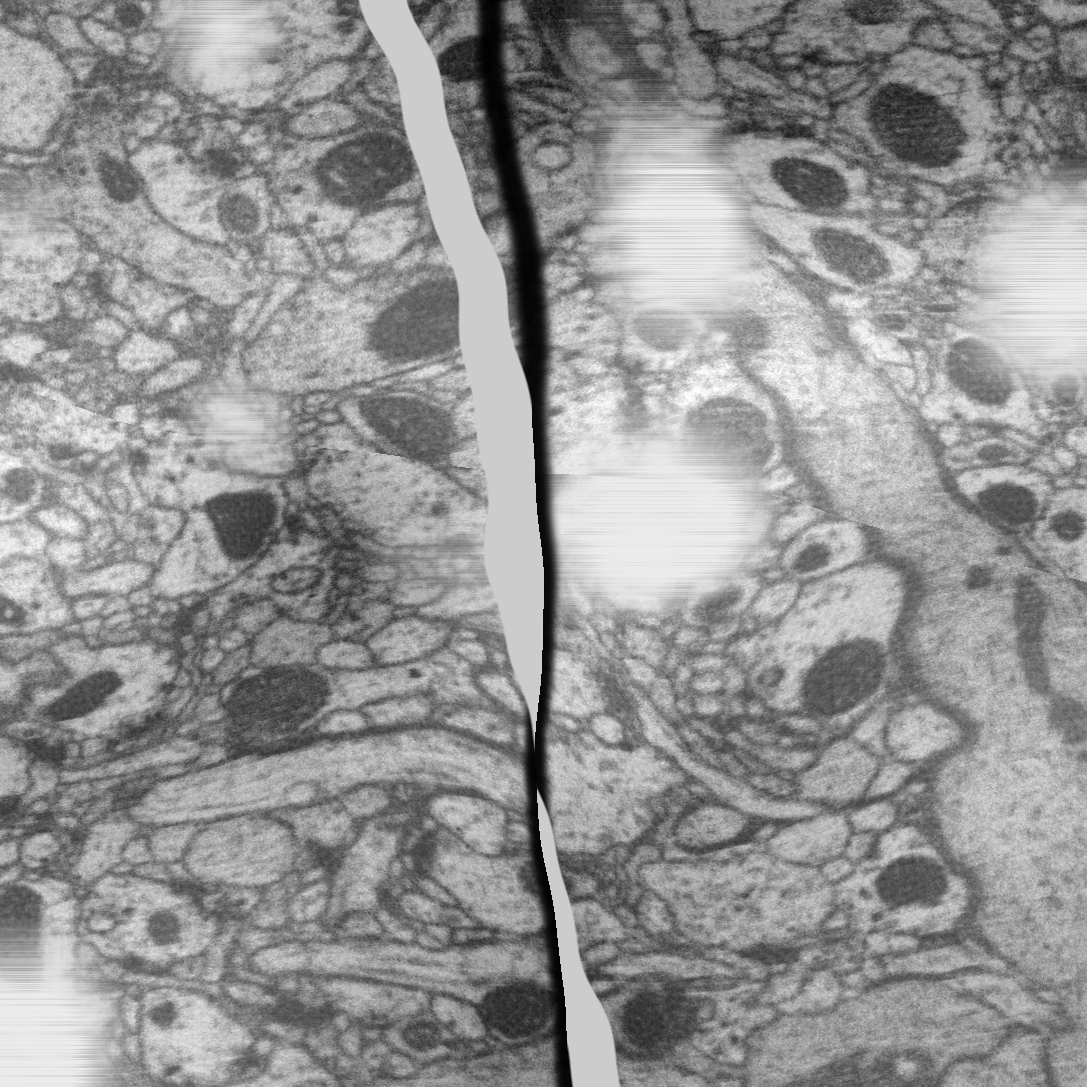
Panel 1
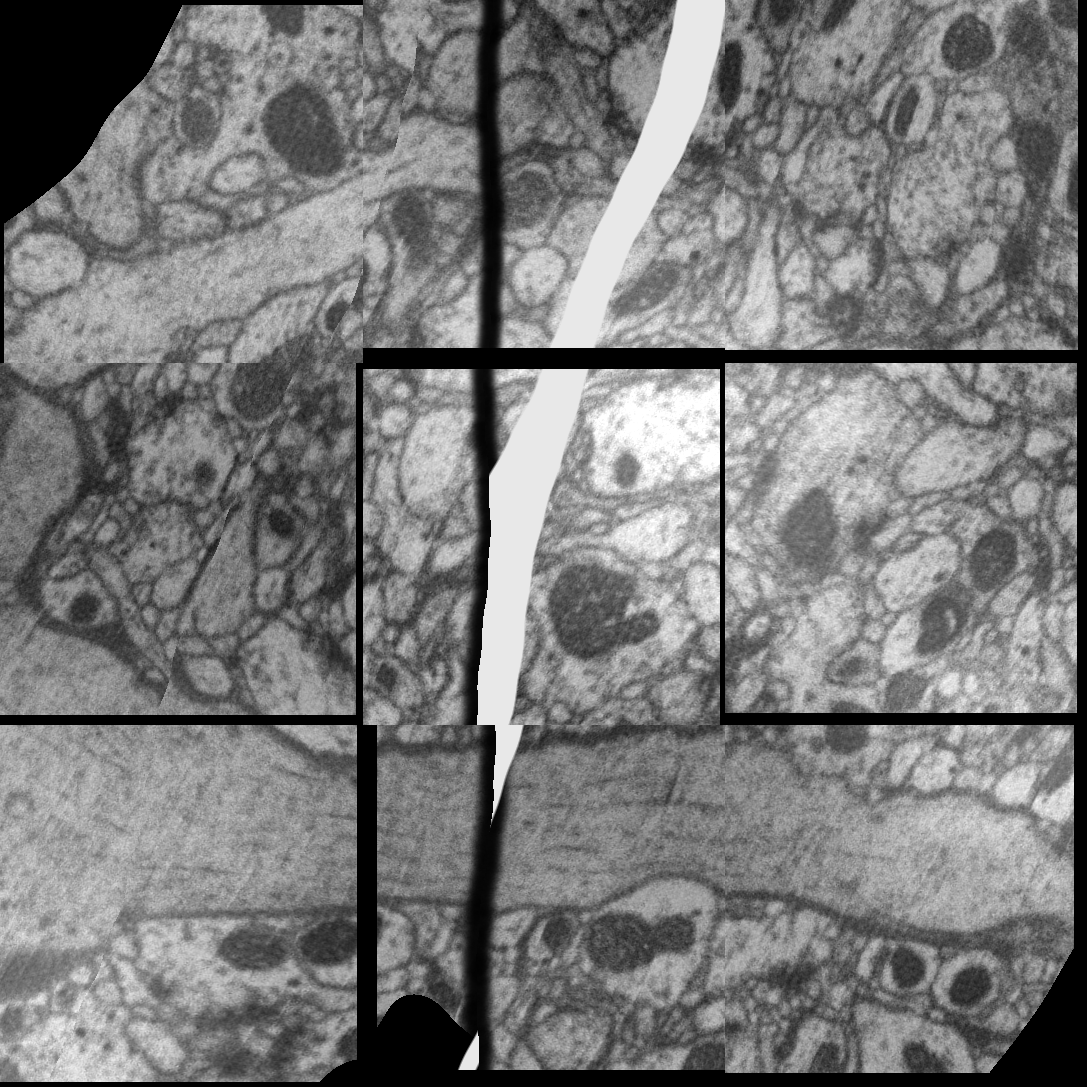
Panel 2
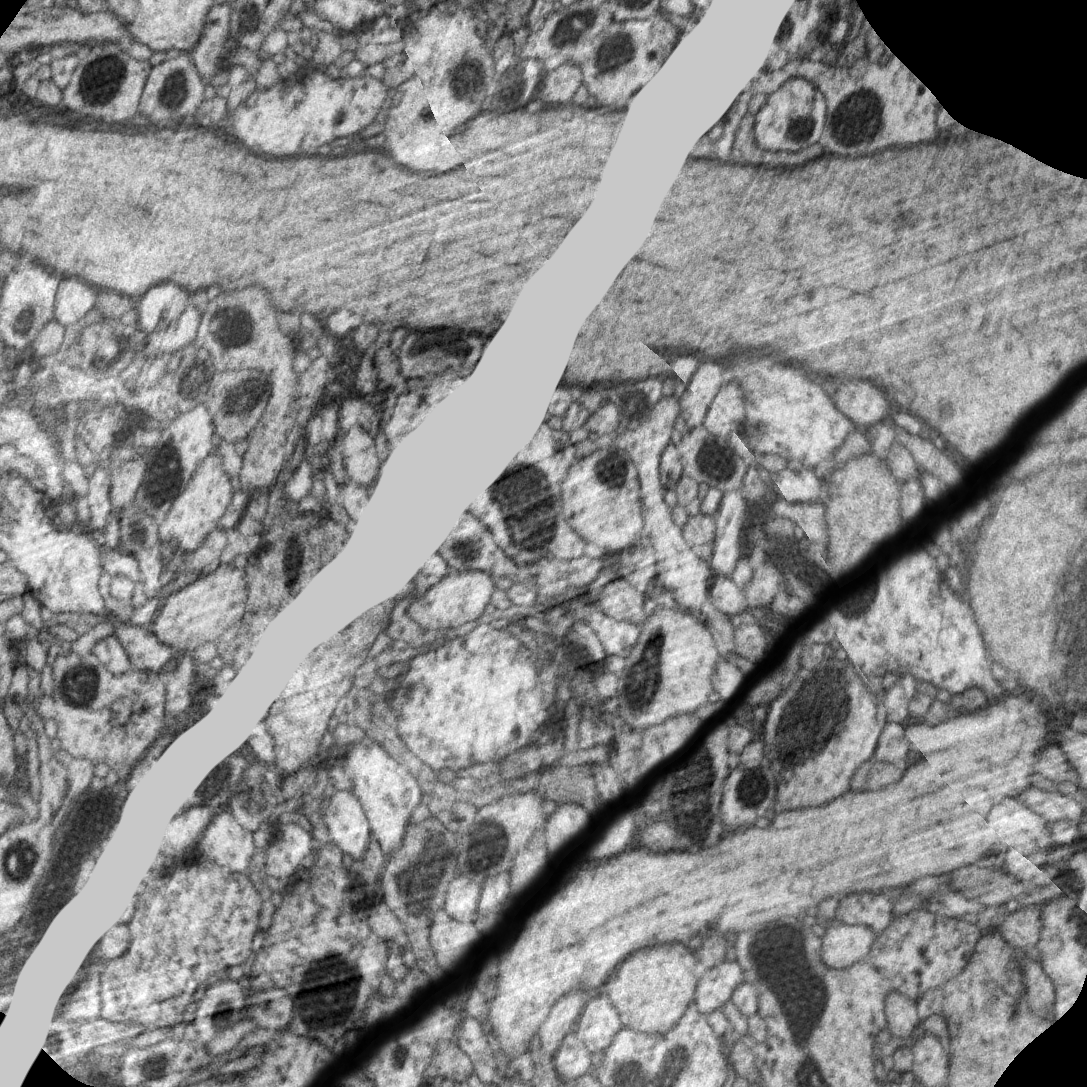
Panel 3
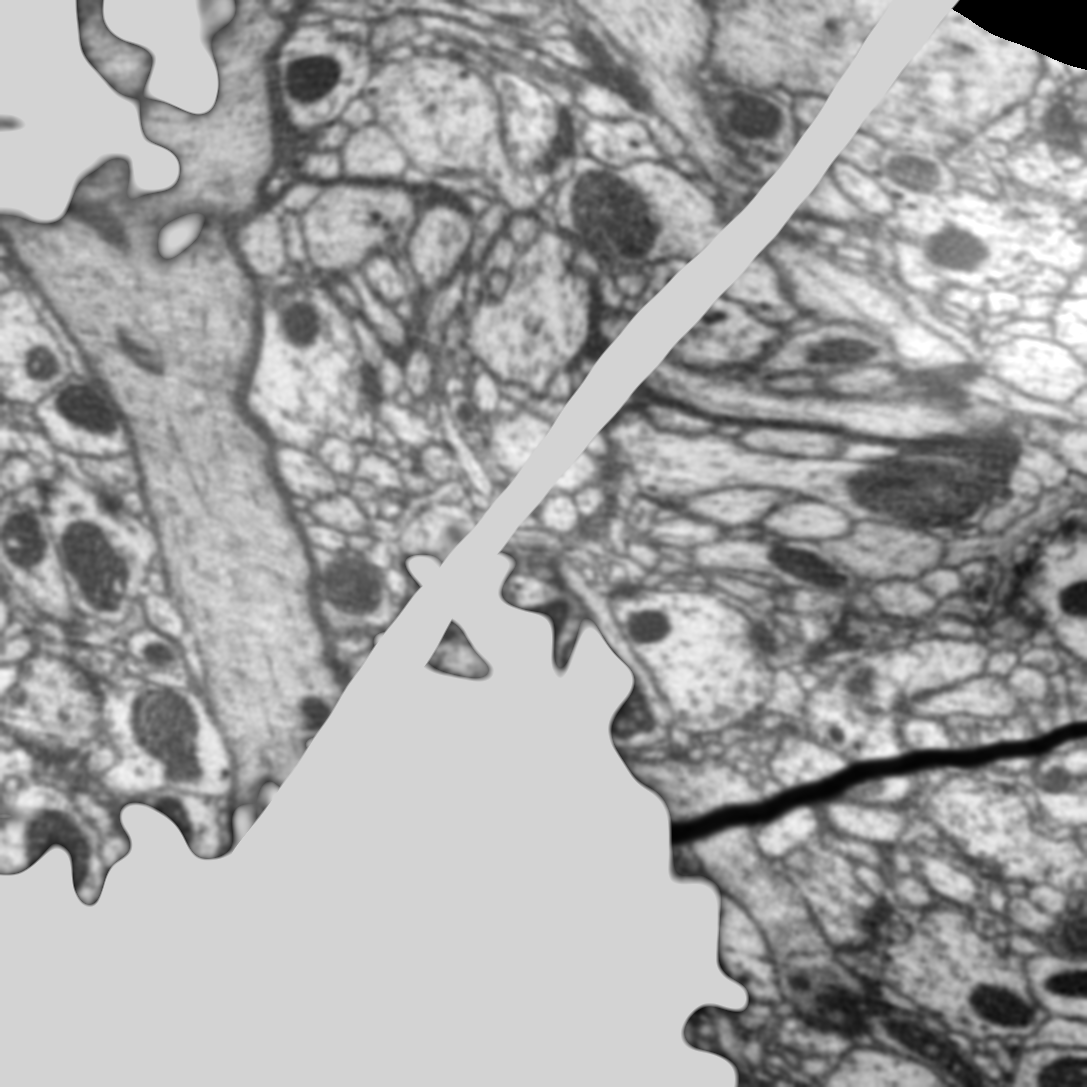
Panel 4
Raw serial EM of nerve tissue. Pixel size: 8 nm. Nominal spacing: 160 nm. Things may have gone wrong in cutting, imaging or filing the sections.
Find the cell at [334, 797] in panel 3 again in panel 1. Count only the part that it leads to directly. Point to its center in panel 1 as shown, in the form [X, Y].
[167, 525]

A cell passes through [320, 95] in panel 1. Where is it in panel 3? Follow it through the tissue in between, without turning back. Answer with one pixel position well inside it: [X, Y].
[20, 427]

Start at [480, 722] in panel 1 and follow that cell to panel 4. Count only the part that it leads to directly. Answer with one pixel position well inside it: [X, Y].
[690, 421]

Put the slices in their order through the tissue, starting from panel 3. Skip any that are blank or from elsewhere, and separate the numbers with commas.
3, 2, 4, 1

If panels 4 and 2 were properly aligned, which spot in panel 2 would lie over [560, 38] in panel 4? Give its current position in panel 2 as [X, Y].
[120, 400]

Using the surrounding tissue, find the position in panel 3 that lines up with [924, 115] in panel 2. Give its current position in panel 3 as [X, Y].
[204, 995]

